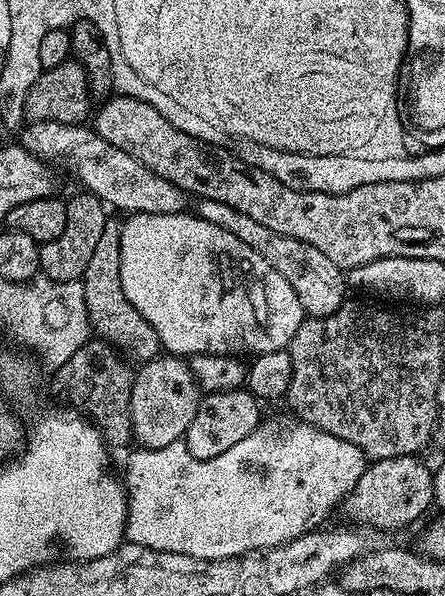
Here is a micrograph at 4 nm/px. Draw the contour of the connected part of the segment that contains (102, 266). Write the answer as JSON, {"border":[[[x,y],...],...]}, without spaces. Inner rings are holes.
{"border":[[[108,220],[105,224],[105,232],[101,232],[97,248],[93,248],[89,268],[85,268],[81,279],[85,292],[85,308],[91,321],[92,331],[102,341],[110,342],[116,350],[130,356],[136,363],[142,364],[151,358],[160,357],[159,334],[155,331],[154,324],[127,299],[127,294],[123,291],[125,260],[121,256],[119,227],[118,221]]]}

